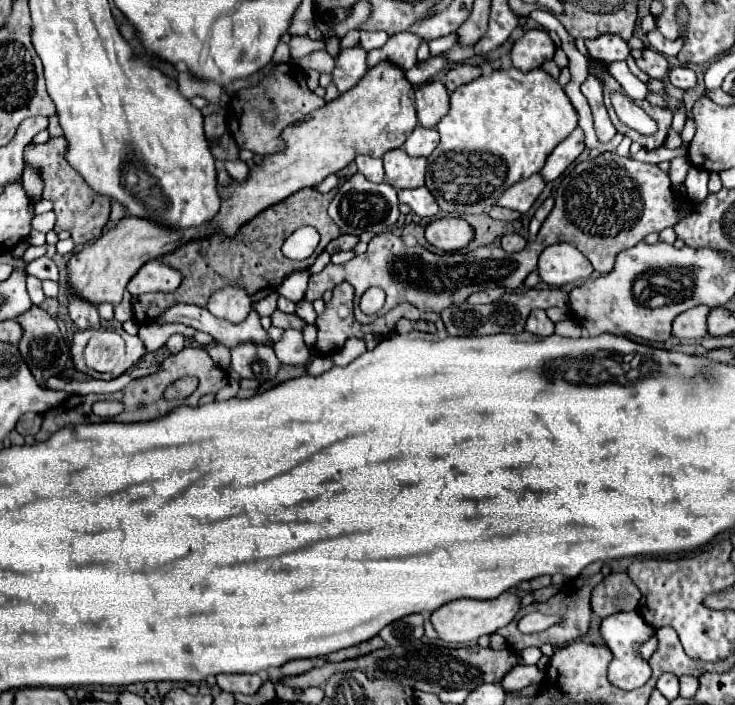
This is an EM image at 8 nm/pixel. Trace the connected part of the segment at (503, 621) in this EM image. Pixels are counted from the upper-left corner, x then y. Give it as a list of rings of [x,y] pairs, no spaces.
[[[506,591],[498,599],[492,599],[492,601],[460,599],[460,601],[452,601],[448,605],[442,605],[440,609],[436,609],[432,613],[432,625],[438,631],[438,637],[442,641],[468,645],[468,643],[478,641],[478,637],[482,637],[482,635],[492,635],[500,627],[506,627],[516,617],[518,611],[520,611],[520,597],[516,593]]]

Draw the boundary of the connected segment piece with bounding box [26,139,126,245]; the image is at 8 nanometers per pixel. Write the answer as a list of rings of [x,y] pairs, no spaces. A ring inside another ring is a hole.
[[[50,139],[44,145],[28,145],[26,147],[26,161],[40,169],[40,175],[44,179],[42,197],[54,203],[54,213],[58,217],[56,233],[72,229],[74,243],[84,245],[84,243],[90,243],[100,237],[100,233],[108,221],[108,215],[110,215],[112,225],[116,221],[120,221],[126,215],[126,207],[118,201],[112,201],[112,213],[110,213],[110,199],[106,195],[100,195],[94,189],[90,189],[88,183],[80,177],[80,173],[68,165],[68,161],[64,159],[66,147],[68,147],[66,139]]]

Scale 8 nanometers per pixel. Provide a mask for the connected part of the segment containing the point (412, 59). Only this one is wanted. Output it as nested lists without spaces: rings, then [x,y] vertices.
[[[410,31],[396,33],[386,41],[384,47],[368,53],[368,59],[366,59],[368,69],[376,67],[380,61],[388,61],[388,63],[400,67],[402,71],[406,71],[418,63],[416,61],[416,49],[420,43],[422,43],[422,39]]]

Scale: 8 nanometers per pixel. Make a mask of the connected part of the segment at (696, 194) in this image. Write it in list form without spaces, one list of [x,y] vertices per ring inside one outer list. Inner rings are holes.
[[[690,165],[686,181],[684,181],[684,187],[686,187],[688,197],[694,197],[694,203],[700,203],[702,199],[706,199],[706,195],[708,195],[708,189],[706,189],[708,175],[710,175],[708,171]]]

